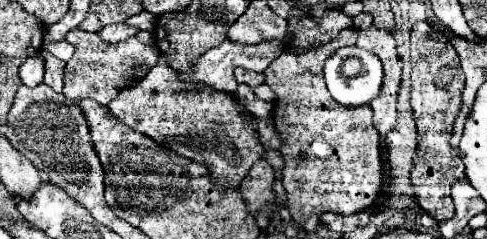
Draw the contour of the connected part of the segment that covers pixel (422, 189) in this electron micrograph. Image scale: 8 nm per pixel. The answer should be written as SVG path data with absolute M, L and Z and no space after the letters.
M417 22L411 30L411 60L411 108L417 122L417 146L421 152L411 172L413 196L427 214L431 214L439 222L445 222L453 218L451 186L465 178L459 148L449 146L455 118L459 116L463 106L461 94L465 86L465 74L459 64L459 54L449 38L437 32L427 22Z

